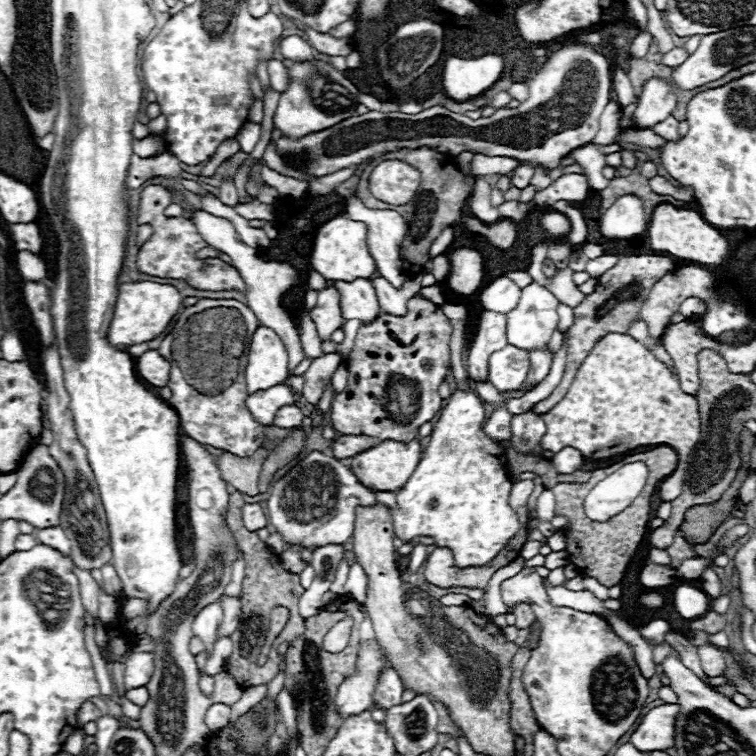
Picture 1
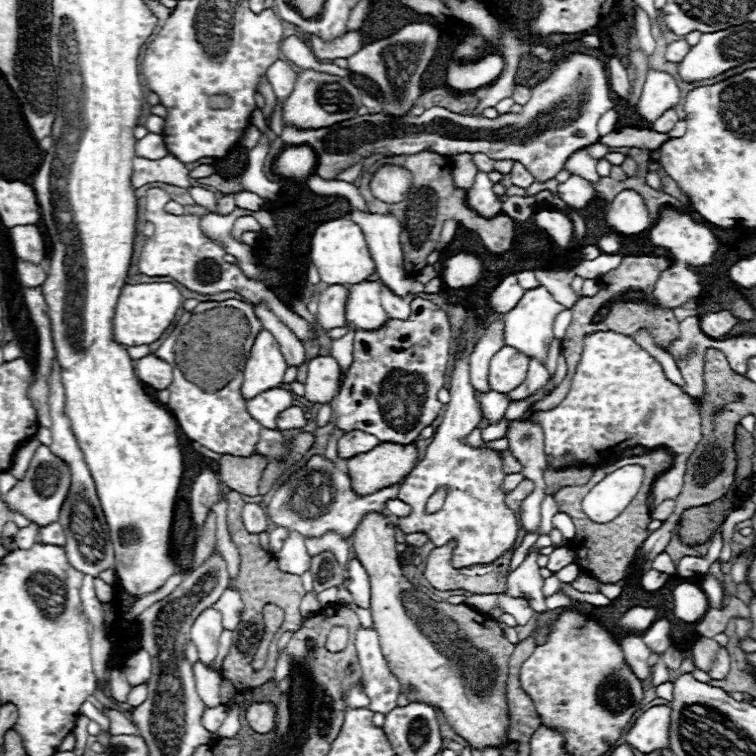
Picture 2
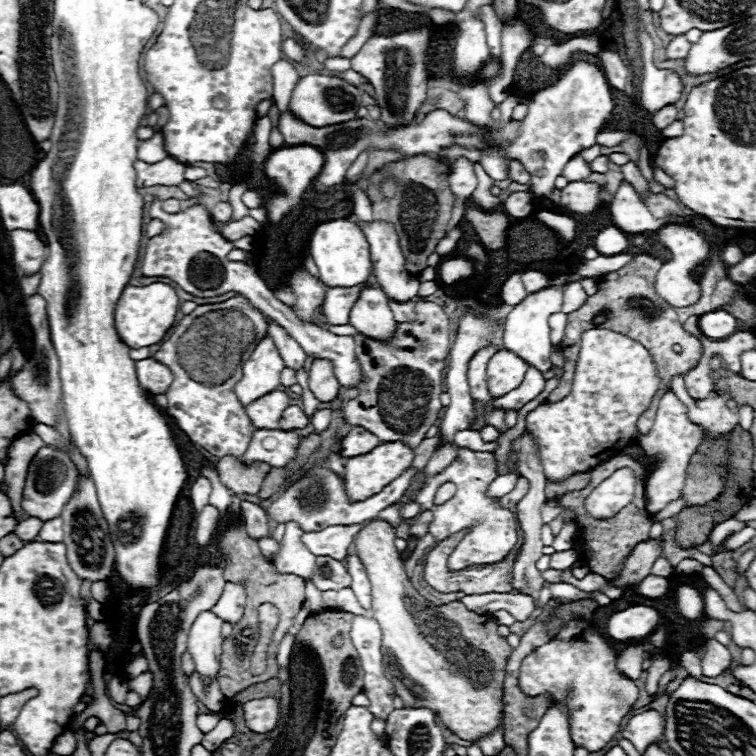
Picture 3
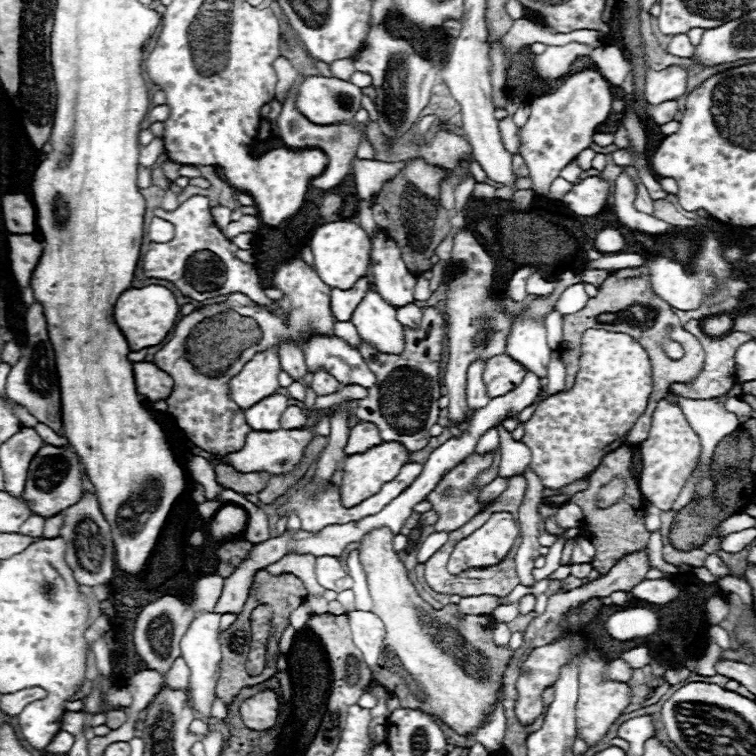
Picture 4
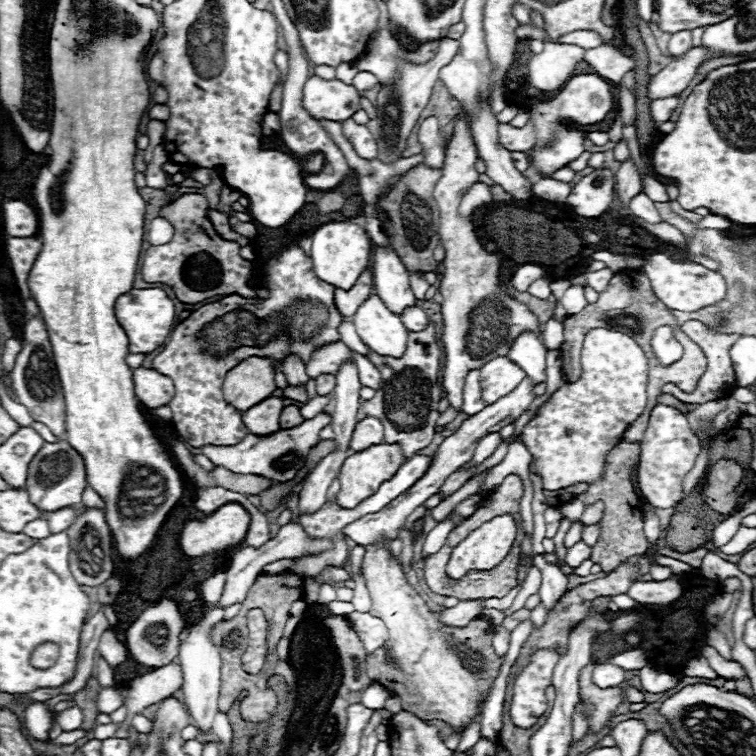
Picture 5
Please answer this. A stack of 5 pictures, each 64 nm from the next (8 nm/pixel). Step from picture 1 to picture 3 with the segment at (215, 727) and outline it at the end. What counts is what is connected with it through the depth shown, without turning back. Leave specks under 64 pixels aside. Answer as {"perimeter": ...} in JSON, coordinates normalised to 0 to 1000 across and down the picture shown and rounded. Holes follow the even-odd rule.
{"perimeter":[[[265,944],[262,952],[259,952],[259,958],[272,971],[272,968],[278,968],[288,958],[288,952],[291,952],[291,944]]]}

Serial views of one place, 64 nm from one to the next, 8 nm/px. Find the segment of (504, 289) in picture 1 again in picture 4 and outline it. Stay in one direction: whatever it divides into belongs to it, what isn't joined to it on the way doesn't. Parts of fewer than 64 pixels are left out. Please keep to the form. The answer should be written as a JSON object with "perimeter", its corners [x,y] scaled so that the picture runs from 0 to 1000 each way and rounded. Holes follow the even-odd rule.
{"perimeter":[[[693,352],[693,354],[688,354],[688,357],[680,360],[680,365],[672,373],[672,392],[677,397],[685,399],[685,397],[696,394],[696,370],[706,360],[709,360],[709,354],[704,354],[704,352]]]}

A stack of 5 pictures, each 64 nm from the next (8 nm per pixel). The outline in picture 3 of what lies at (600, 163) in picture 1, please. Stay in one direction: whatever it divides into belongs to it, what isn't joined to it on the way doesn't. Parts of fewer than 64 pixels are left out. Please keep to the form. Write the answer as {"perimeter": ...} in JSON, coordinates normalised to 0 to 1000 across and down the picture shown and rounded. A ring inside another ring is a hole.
{"perimeter":[[[765,204],[765,206],[759,206],[759,212],[754,212],[754,217],[749,217],[743,233],[754,241],[754,238],[772,238],[780,228],[783,228],[780,225],[780,217],[775,217],[770,212],[770,206]]]}

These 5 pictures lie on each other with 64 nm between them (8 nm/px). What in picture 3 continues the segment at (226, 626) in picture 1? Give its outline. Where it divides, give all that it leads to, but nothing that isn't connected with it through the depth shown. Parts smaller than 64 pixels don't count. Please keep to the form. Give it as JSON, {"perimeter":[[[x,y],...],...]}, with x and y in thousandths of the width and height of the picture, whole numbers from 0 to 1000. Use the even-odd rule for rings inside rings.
{"perimeter":[[[299,770],[299,778],[296,778],[288,799],[280,804],[280,810],[288,812],[294,820],[304,820],[304,823],[312,825],[320,817],[323,799],[325,799],[325,778],[323,778],[323,772]]]}

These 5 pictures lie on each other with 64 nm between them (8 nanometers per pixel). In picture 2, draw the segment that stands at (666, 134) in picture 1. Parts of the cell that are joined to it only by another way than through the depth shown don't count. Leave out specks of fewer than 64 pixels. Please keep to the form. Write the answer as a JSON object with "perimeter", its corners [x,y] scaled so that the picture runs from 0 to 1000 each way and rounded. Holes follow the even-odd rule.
{"perimeter":[[[886,143],[886,148],[878,148],[870,159],[865,159],[862,172],[868,172],[868,175],[886,175],[894,161],[897,161],[897,153],[894,153],[892,143]]]}

